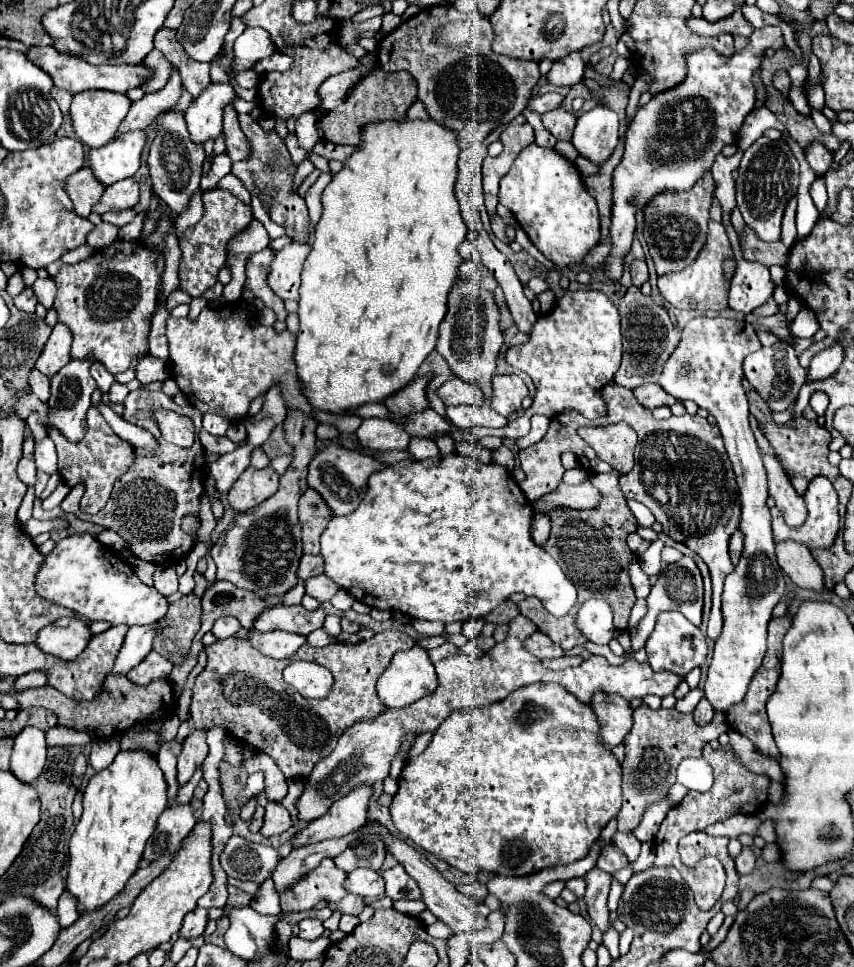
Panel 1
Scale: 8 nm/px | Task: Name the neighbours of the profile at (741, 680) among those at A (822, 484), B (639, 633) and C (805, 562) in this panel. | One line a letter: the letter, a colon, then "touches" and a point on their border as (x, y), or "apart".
A: touches (771, 526)
B: apart
C: touches (778, 561)

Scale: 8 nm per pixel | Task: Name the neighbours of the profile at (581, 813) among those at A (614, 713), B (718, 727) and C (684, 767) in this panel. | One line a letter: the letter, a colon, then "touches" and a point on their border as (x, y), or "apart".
A: touches (599, 729)
B: touches (622, 790)
C: apart

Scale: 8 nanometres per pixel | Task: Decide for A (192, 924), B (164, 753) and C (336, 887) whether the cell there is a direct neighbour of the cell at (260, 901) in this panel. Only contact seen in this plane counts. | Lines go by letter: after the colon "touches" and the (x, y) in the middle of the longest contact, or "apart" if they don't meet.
A: apart
B: apart
C: touches (280, 905)

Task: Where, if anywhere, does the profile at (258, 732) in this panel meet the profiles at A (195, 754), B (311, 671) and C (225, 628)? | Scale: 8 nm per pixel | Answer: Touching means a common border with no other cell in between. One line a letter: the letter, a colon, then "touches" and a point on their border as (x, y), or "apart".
A: touches (200, 727)
B: touches (318, 664)
C: touches (225, 637)

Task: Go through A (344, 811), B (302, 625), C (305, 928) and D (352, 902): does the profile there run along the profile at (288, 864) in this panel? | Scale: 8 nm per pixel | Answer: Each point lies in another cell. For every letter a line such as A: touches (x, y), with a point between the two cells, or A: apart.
A: touches (328, 838)
B: apart
C: apart
D: apart

